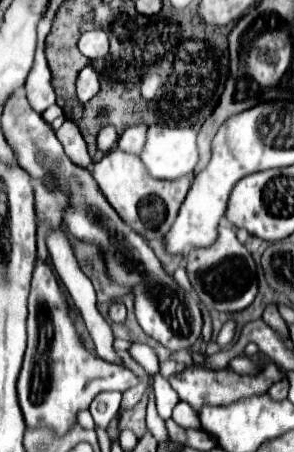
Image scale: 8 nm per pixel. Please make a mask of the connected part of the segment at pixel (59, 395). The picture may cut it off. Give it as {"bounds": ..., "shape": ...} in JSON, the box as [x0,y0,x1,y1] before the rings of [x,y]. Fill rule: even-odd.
{"bounds":[16,257,140,435],"shape":[[[40,257],[36,259],[32,275],[28,311],[28,349],[16,383],[18,403],[28,427],[44,425],[52,427],[58,435],[64,435],[68,427],[76,423],[76,413],[80,409],[88,409],[90,401],[100,391],[123,393],[140,383],[140,379],[130,369],[98,359],[86,351],[74,327],[70,307],[62,297],[58,277],[52,267]]]}

